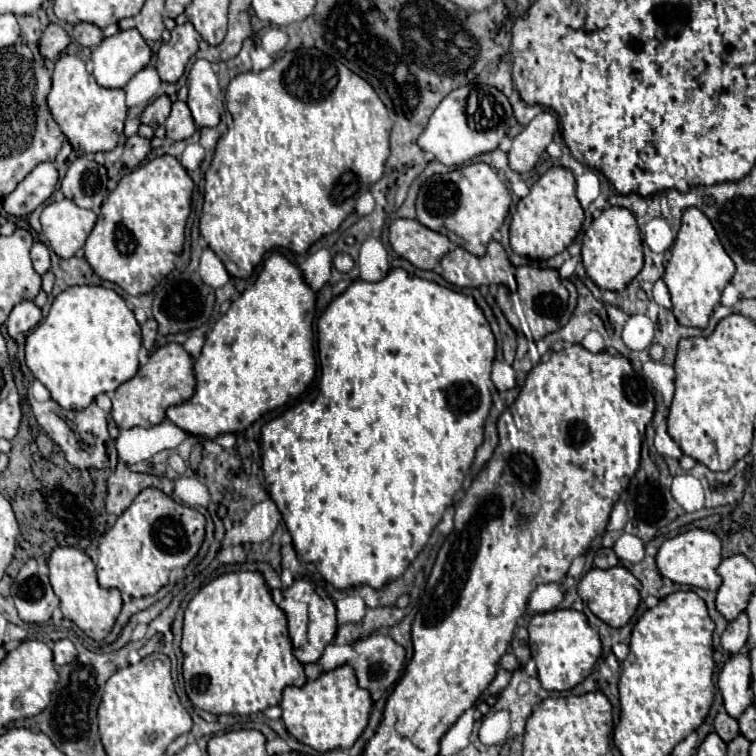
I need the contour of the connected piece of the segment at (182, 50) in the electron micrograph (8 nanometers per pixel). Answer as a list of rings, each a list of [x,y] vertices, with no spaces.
[[[190,22],[172,30],[170,42],[162,44],[156,54],[156,70],[164,82],[178,82],[184,74],[188,60],[198,50],[200,36]]]

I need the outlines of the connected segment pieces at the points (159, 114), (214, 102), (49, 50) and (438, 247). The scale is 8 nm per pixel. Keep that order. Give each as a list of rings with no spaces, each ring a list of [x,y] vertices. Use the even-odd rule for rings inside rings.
[[[166,94],[158,96],[158,98],[156,98],[154,102],[150,102],[150,104],[146,106],[146,110],[142,112],[142,118],[140,118],[142,124],[150,124],[152,128],[164,124],[166,118],[168,118],[168,114],[170,114],[170,106],[172,106],[172,102],[170,102],[170,98],[168,98]]]
[[[196,60],[190,74],[188,74],[188,108],[192,110],[192,116],[198,124],[198,128],[204,126],[218,126],[220,114],[222,114],[222,90],[218,86],[218,76],[212,70],[212,64],[208,60]]]
[[[50,24],[40,38],[40,54],[48,60],[58,58],[70,44],[70,36],[60,24]]]
[[[396,218],[390,224],[390,244],[392,250],[412,262],[416,268],[432,270],[440,258],[450,250],[450,240],[438,234],[418,220]]]

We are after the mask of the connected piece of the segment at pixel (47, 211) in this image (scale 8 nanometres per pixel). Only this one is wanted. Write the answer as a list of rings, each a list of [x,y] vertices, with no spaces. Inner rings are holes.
[[[64,198],[62,202],[48,204],[42,210],[40,222],[50,248],[60,258],[72,258],[84,246],[88,234],[92,232],[96,214]]]

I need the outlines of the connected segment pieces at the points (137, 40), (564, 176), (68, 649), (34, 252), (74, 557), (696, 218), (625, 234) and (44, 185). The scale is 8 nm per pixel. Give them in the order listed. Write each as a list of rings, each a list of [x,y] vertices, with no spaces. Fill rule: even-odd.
[[[136,28],[120,30],[92,50],[92,74],[104,88],[124,88],[150,62],[150,56],[152,52]]]
[[[552,166],[546,174],[542,174],[530,188],[530,194],[518,202],[518,210],[510,222],[510,246],[518,256],[532,258],[532,260],[548,260],[562,252],[578,234],[584,222],[584,210],[576,198],[576,180],[568,168]]]
[[[58,640],[58,642],[54,642],[52,652],[54,652],[54,662],[58,666],[70,664],[70,662],[76,660],[76,648],[74,648],[74,644],[70,640]]]
[[[34,242],[32,250],[30,250],[30,258],[32,258],[34,270],[36,270],[38,274],[48,272],[48,268],[50,268],[50,256],[48,256],[48,248],[46,248],[46,244],[42,244],[42,242]]]
[[[54,548],[48,558],[50,568],[50,584],[54,588],[54,594],[60,598],[60,610],[66,618],[70,618],[86,636],[92,640],[102,640],[112,630],[120,608],[122,598],[116,588],[100,588],[96,582],[96,568],[88,554],[84,554],[78,548]]]
[[[688,208],[682,216],[682,226],[678,236],[670,248],[672,258],[666,264],[664,282],[672,296],[672,312],[684,326],[704,328],[708,324],[708,316],[712,314],[714,306],[720,302],[720,294],[724,286],[734,276],[734,262],[726,254],[720,244],[720,238],[710,224],[710,220],[698,208]]]
[[[608,208],[590,224],[582,238],[582,264],[586,274],[594,280],[596,286],[604,290],[622,290],[634,276],[642,270],[642,238],[634,214],[628,208]]]
[[[52,162],[38,164],[18,186],[16,190],[2,200],[2,208],[10,216],[28,216],[40,204],[44,204],[56,188],[58,170]]]

